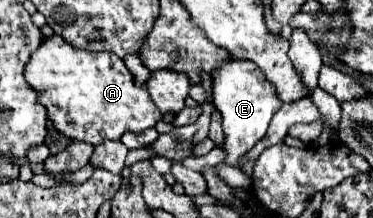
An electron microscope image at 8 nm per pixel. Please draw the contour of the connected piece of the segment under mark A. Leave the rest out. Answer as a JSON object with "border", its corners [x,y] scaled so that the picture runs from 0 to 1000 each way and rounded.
{"border":[[[139,161],[107,197],[86,243],[70,298],[75,390],[102,427],[102,472],[129,500],[129,546],[145,564],[145,592],[193,647],[225,647],[241,665],[268,665],[279,638],[322,638],[338,601],[381,610],[434,555],[440,528],[408,472],[397,408],[365,399],[354,335],[338,317],[332,280],[300,243],[247,243],[182,206],[161,161]]]}

